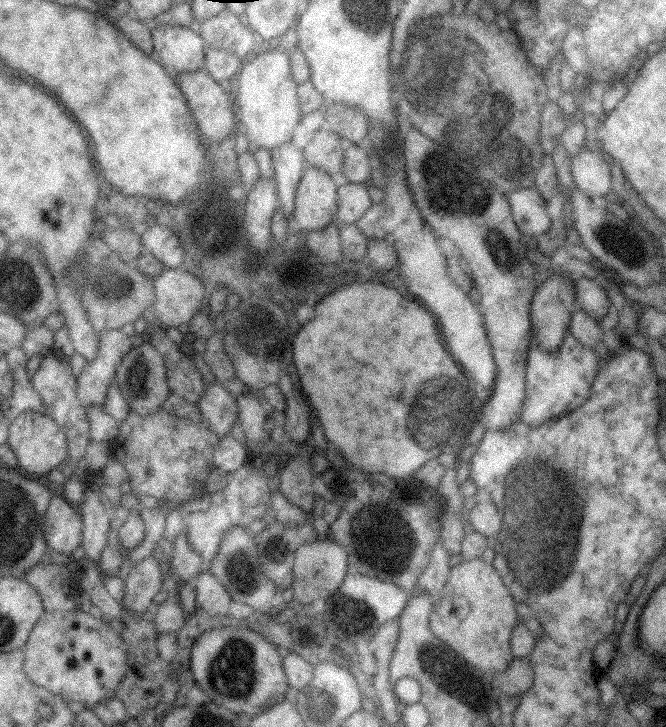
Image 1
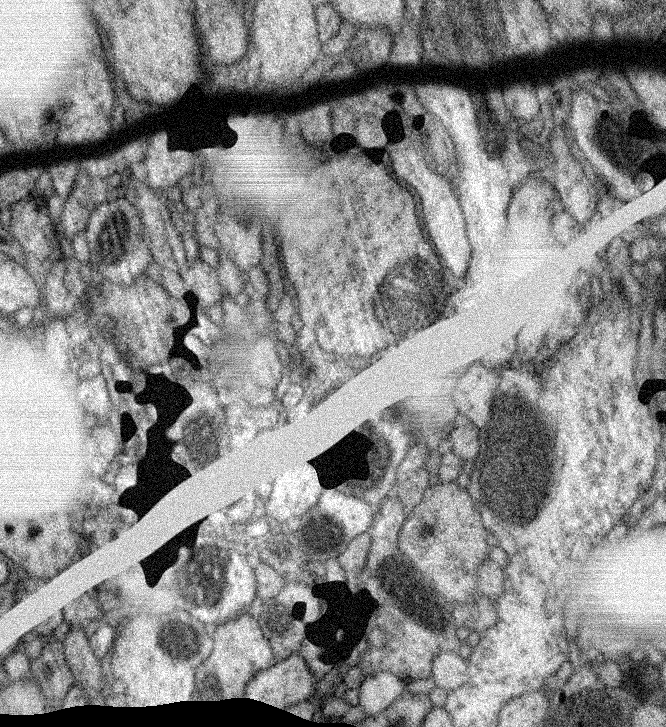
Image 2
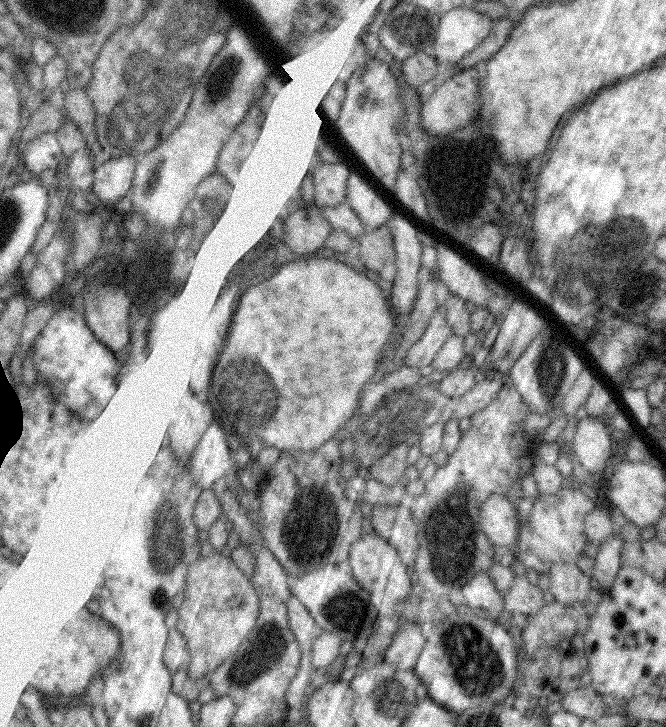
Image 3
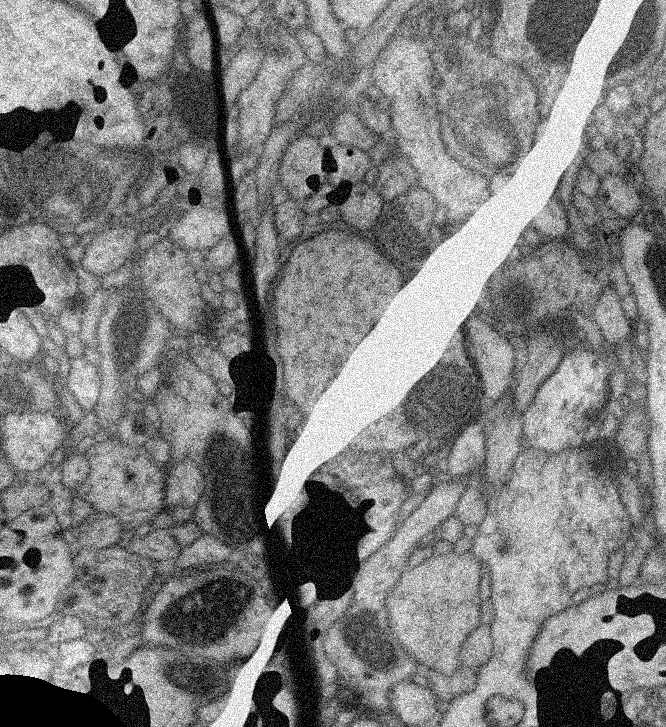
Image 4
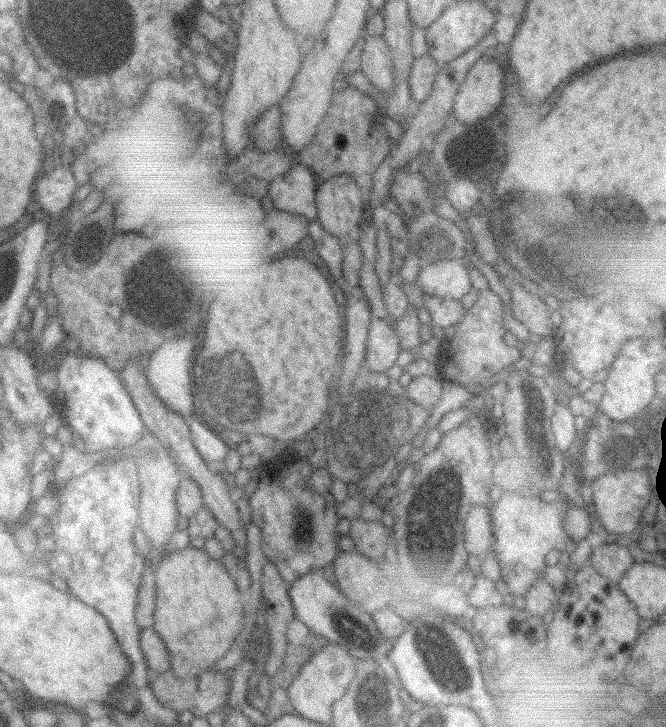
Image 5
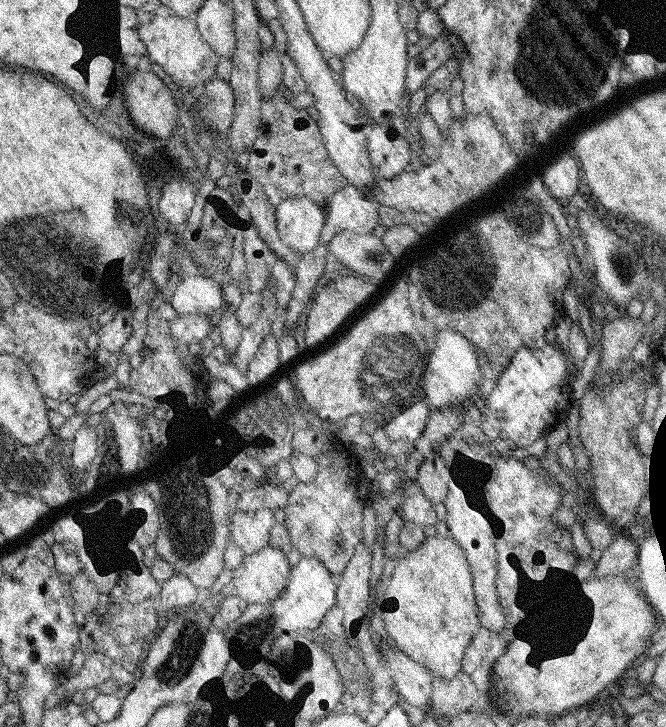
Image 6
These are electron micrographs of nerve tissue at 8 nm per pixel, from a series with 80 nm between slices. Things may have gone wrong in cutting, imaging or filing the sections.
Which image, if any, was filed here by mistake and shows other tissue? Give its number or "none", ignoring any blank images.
none

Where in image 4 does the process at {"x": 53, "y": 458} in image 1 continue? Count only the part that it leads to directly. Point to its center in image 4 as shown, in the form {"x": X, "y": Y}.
{"x": 10, "y": 331}

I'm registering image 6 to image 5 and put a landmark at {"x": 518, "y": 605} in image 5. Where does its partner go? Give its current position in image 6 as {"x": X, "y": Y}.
{"x": 107, "y": 596}

